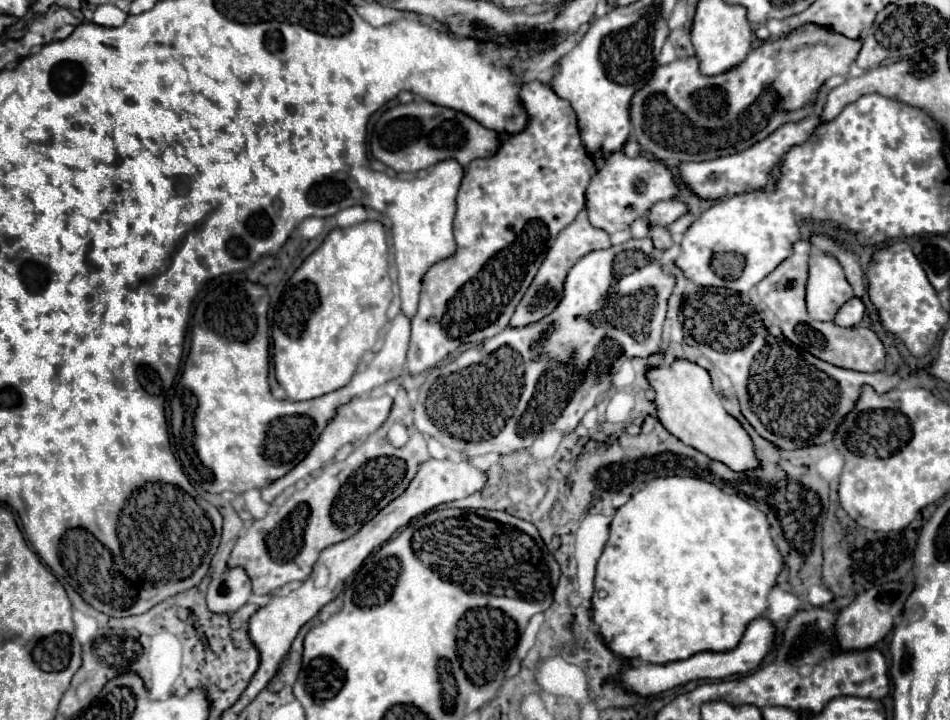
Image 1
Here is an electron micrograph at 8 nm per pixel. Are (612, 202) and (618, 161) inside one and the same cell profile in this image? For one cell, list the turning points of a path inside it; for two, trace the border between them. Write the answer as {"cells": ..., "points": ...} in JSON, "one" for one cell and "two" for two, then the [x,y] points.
{"cells":"one","points":[[623,193]]}

